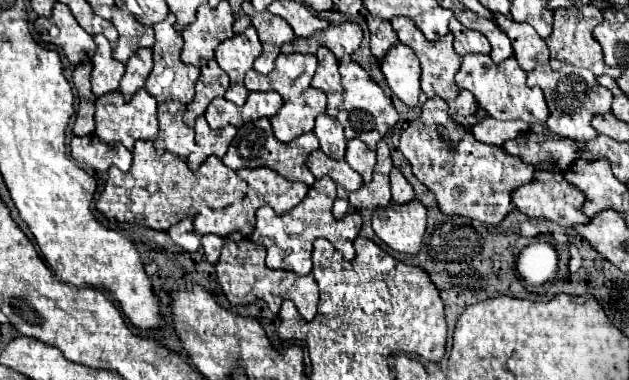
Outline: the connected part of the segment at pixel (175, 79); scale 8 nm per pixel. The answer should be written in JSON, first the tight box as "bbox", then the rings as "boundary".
{"bbox":[146,20,200,104],"boundary":[[[162,20],[154,26],[156,32],[156,44],[152,46],[154,52],[154,68],[146,80],[146,92],[154,96],[158,102],[168,100],[180,100],[182,104],[188,104],[194,98],[194,84],[200,76],[200,70],[196,66],[188,66],[180,60],[182,52],[182,36],[174,30],[174,26],[168,20]]]}

